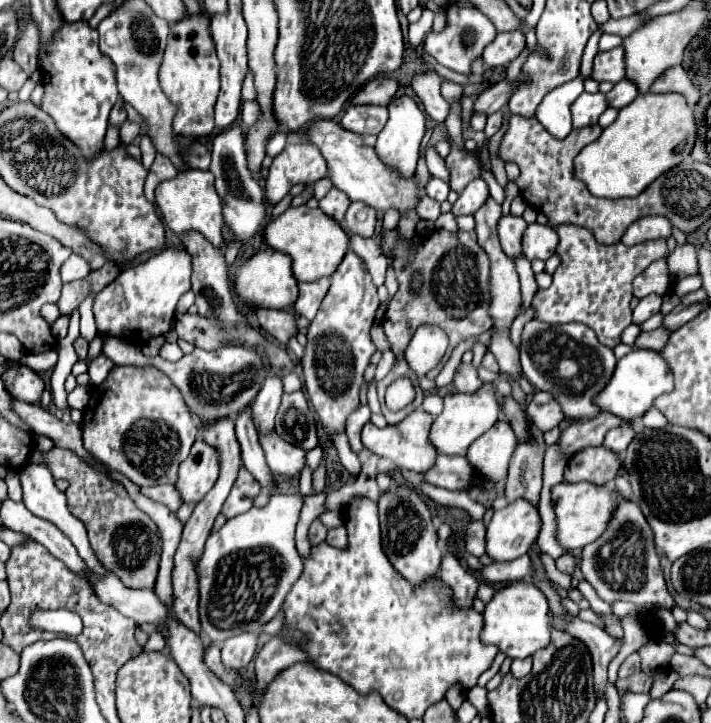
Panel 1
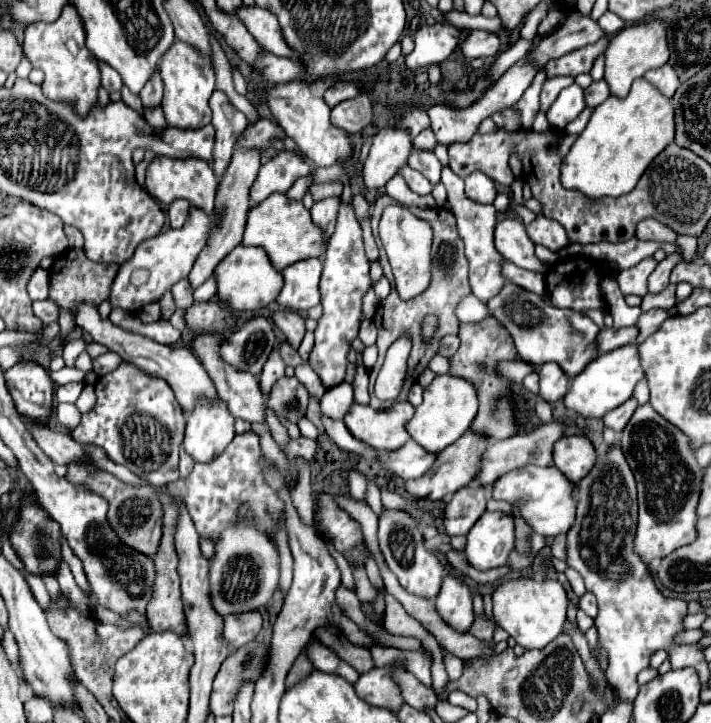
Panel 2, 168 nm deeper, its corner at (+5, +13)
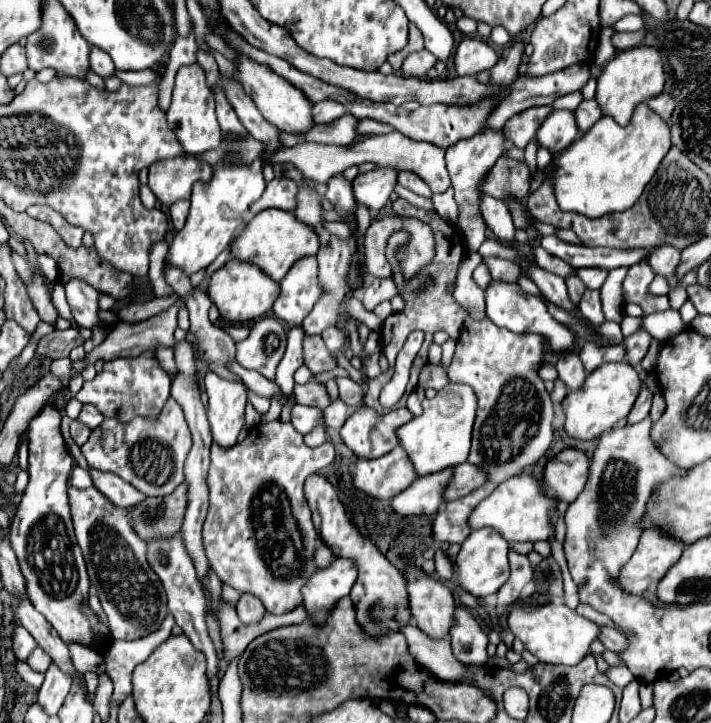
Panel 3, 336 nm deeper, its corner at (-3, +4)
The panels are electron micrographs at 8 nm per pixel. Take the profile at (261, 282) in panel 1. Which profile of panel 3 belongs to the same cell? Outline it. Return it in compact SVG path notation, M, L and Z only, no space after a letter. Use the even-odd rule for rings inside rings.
M236 258L228 260L224 268L220 268L212 278L210 278L210 300L218 306L220 316L228 322L248 322L248 320L258 320L266 316L272 310L274 300L278 298L278 282L270 280L266 272L262 272L256 264L250 262L240 262Z

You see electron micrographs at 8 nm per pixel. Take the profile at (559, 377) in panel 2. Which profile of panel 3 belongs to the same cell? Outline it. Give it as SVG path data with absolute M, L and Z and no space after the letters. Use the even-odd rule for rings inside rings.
M568 352L560 356L556 370L558 370L558 380L564 382L568 392L576 392L578 388L582 388L582 382L586 380L586 372L576 352Z

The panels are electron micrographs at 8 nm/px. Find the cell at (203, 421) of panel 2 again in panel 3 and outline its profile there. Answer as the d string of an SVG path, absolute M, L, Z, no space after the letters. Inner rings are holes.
M208 372L204 378L204 388L208 392L206 416L212 442L220 448L234 448L238 444L238 434L244 428L246 386Z

